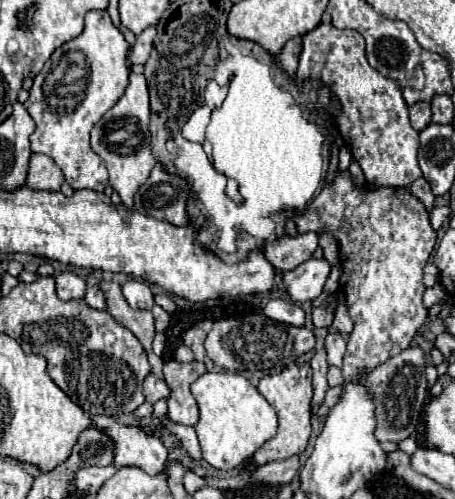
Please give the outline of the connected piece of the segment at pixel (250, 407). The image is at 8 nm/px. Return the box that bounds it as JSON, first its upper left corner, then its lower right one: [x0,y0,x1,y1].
[191,372,277,470]

